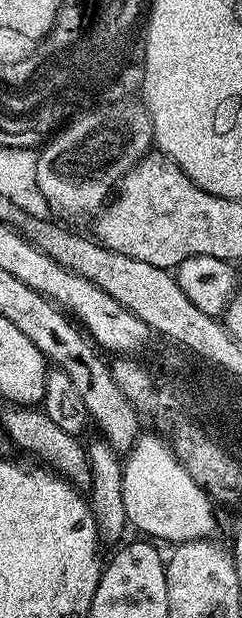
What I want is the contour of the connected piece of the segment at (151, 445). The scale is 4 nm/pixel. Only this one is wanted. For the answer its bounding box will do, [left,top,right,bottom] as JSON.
[121,432,217,544]

